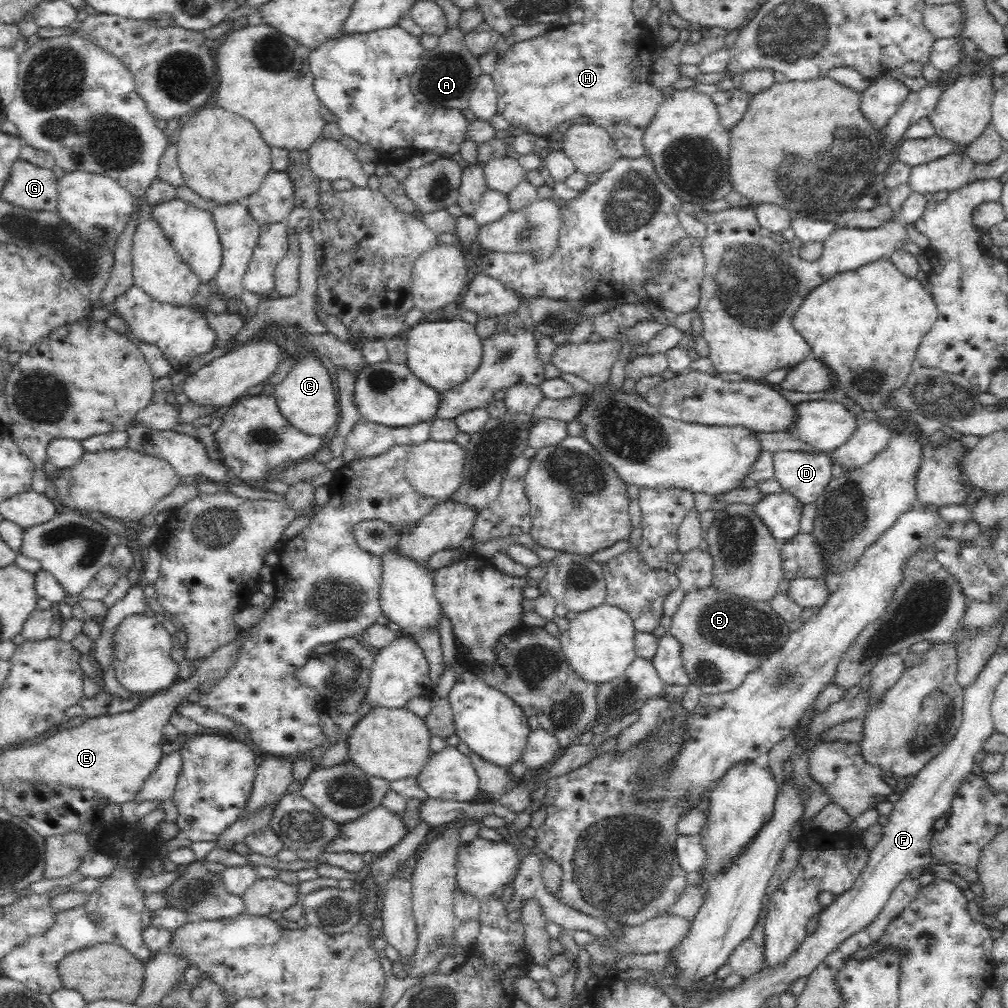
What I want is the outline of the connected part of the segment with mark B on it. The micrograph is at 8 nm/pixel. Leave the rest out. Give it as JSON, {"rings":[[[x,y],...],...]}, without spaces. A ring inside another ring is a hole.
{"rings":[[[708,586],[684,595],[678,611],[672,616],[669,634],[682,645],[682,665],[691,684],[698,686],[703,695],[710,695],[740,687],[750,672],[784,646],[790,636],[790,629],[788,623],[774,613],[768,602],[739,600],[727,592]]]}

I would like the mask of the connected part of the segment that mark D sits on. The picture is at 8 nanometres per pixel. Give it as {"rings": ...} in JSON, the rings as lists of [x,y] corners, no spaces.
{"rings":[[[806,451],[773,452],[773,467],[775,478],[784,491],[793,494],[802,504],[810,504],[824,492],[832,478],[832,461],[825,452],[810,453]]]}

